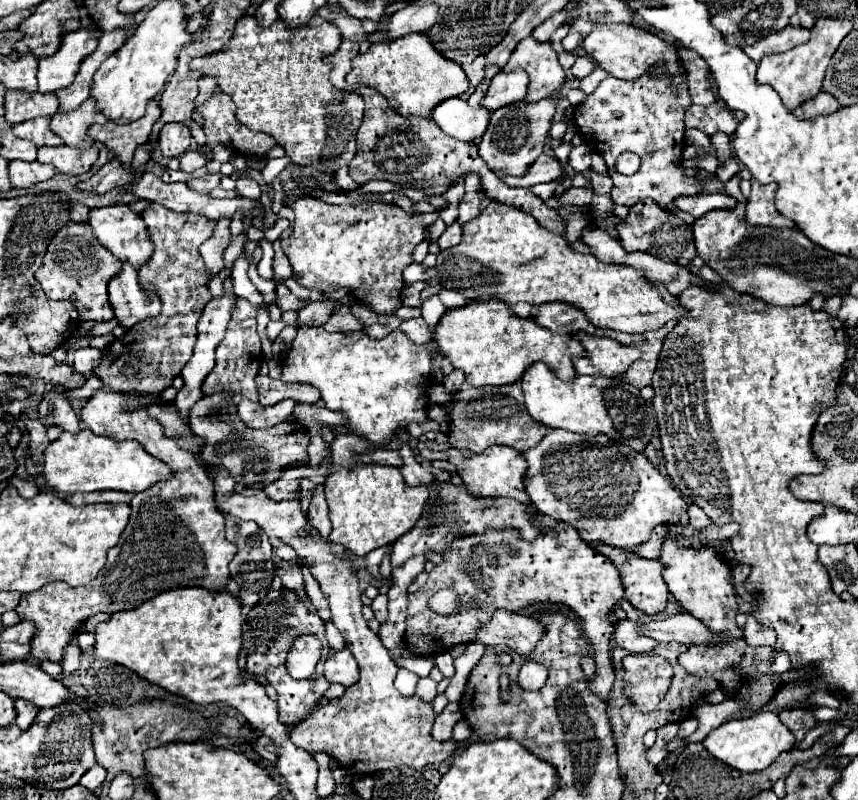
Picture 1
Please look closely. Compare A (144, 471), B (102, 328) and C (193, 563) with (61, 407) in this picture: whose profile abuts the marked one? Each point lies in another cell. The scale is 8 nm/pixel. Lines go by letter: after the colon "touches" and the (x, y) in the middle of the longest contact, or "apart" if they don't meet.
A: touches (73, 432)
B: apart
C: touches (79, 418)

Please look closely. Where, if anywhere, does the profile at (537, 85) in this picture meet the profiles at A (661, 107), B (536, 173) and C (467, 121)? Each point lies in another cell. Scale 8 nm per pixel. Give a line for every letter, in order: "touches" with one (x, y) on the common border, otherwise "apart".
A: apart
B: apart
C: apart

